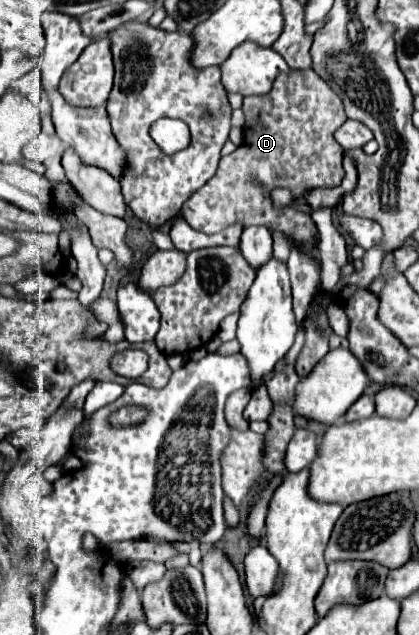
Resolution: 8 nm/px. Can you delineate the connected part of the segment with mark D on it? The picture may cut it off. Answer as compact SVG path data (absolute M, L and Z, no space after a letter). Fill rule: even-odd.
M290 70L274 80L274 86L268 94L244 98L242 110L246 116L242 146L238 146L230 156L224 156L222 162L218 164L218 174L214 174L214 178L210 178L210 182L206 182L206 186L202 186L198 194L192 194L186 200L186 206L182 206L184 220L194 230L206 234L216 234L218 230L224 230L234 222L240 222L242 226L262 224L272 232L282 232L284 236L288 236L292 248L310 246L310 250L314 250L314 256L318 258L318 228L310 214L296 208L296 202L304 200L302 194L306 194L306 190L334 188L340 186L344 178L344 168L342 168L344 150L334 140L334 132L346 120L342 100L326 86L326 82L314 70ZM274 188L290 190L292 202L284 208L272 206L270 194Z

